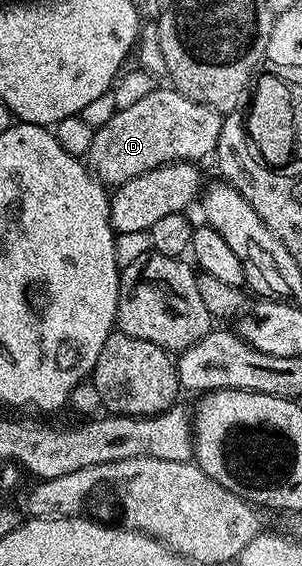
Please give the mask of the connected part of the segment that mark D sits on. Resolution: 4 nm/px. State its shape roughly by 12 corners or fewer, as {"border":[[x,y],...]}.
{"border":[[155,88],[96,129],[86,165],[114,188],[215,153],[224,115]]}

